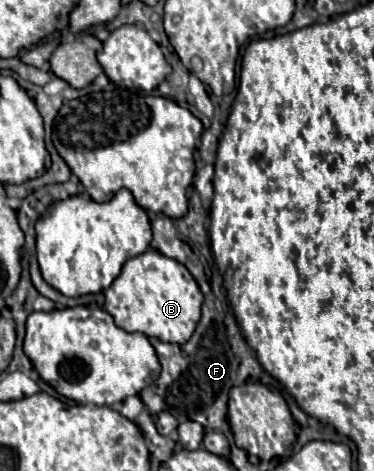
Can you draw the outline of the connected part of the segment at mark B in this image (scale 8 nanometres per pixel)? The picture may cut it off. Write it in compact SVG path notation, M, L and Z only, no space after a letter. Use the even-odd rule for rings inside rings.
M154 248L130 258L122 266L122 274L112 282L104 296L106 310L114 316L114 322L122 330L140 332L180 346L190 340L200 320L200 308L204 302L204 296L188 268Z

